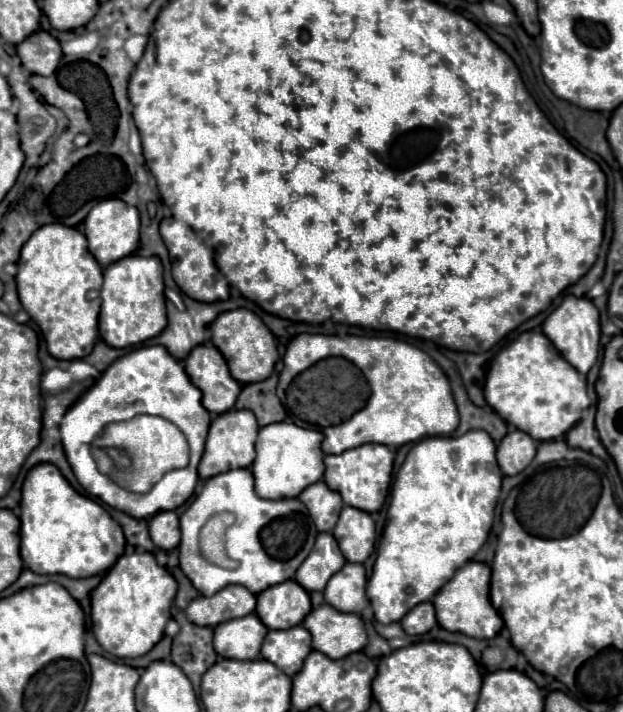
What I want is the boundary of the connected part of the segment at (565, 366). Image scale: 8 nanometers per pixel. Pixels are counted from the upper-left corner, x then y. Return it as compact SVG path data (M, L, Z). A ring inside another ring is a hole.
M525 331L491 363L485 383L485 401L509 425L523 429L533 439L551 441L563 437L581 419L581 411L591 405L586 386L585 375L559 355L543 333Z

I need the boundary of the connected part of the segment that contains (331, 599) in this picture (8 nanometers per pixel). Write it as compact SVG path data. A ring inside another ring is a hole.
M347 563L327 583L327 589L323 591L325 601L339 611L359 613L369 605L365 597L365 585L367 585L365 567L361 563Z

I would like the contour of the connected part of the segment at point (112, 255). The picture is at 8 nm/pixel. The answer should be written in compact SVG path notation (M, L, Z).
M105 199L95 205L85 219L85 235L89 241L89 251L101 267L107 267L127 255L131 255L139 245L139 211L121 199Z

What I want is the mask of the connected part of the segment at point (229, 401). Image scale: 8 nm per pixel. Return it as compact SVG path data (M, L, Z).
M197 345L185 359L185 371L193 385L203 391L203 405L209 413L219 415L233 409L241 385L231 377L227 363L215 345Z

